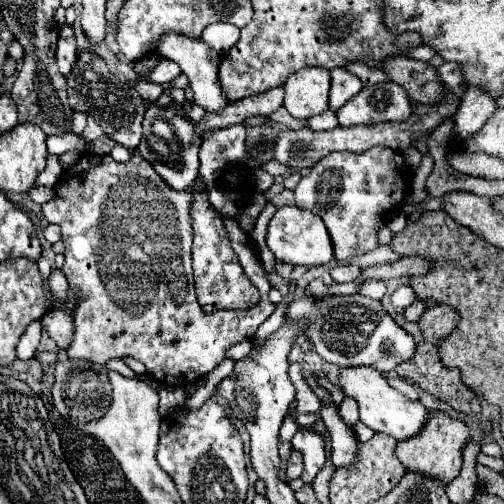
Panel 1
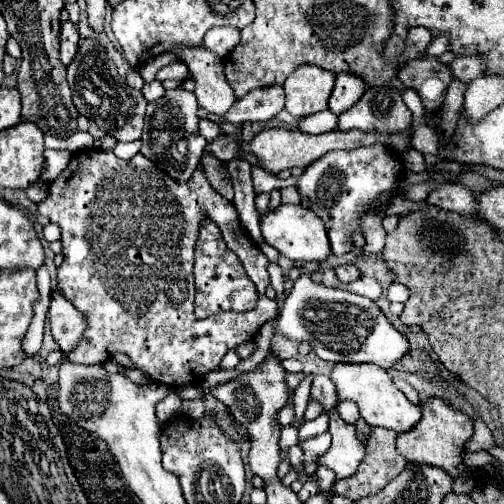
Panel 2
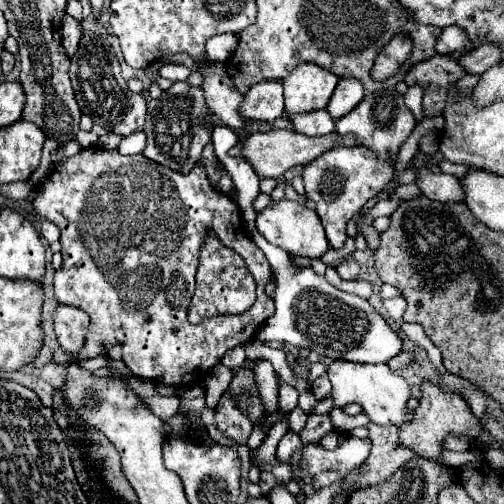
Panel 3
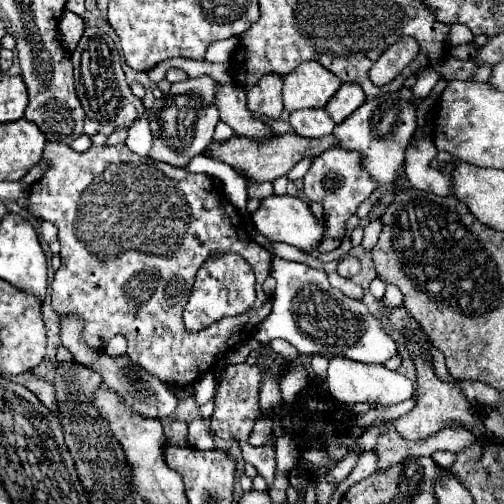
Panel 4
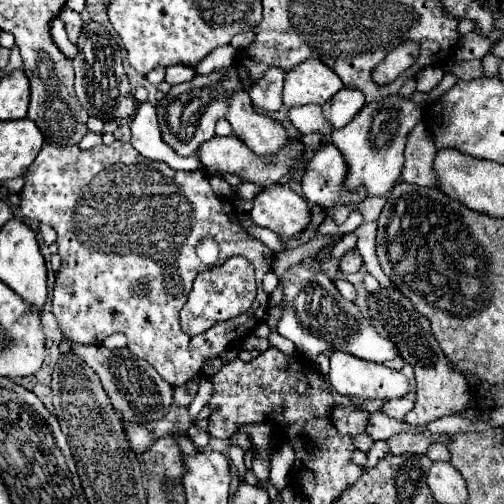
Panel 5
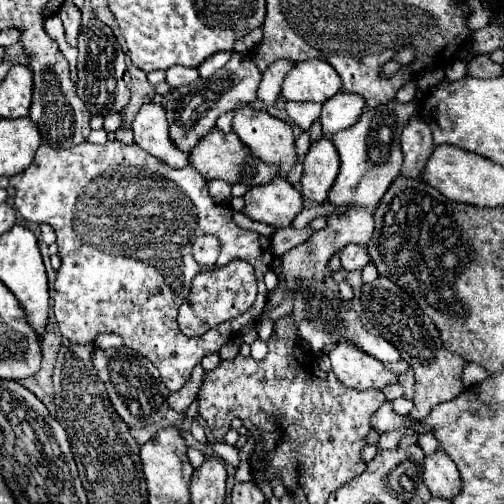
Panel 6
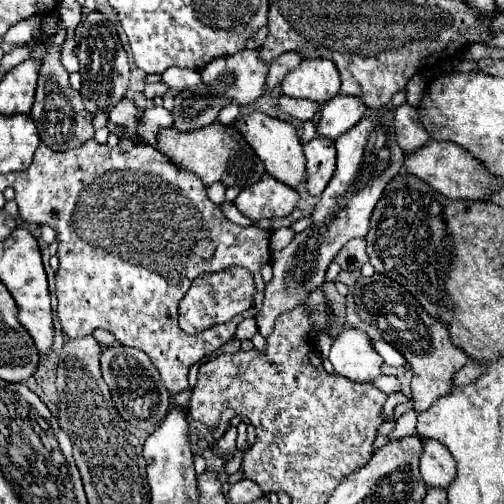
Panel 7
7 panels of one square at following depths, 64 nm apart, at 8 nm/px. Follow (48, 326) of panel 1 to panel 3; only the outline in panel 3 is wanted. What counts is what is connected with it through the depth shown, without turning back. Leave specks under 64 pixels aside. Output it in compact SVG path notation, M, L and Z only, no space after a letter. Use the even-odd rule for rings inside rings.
M58 304L54 310L54 332L60 346L66 352L76 354L84 346L86 314L76 306Z

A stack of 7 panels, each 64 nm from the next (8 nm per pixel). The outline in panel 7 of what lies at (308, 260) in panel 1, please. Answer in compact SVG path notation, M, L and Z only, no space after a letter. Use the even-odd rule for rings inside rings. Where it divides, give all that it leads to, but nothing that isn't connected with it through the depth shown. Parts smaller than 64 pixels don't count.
M266 174L264 180L244 188L234 204L250 220L270 220L290 216L298 204L298 198L300 196L294 188Z

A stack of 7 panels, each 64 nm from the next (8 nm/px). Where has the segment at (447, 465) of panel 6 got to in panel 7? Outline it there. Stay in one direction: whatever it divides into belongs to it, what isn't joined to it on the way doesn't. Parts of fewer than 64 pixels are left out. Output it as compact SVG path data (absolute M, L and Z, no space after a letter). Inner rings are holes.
M426 440L424 454L420 458L420 474L426 486L448 490L456 478L456 464L452 454L436 440Z

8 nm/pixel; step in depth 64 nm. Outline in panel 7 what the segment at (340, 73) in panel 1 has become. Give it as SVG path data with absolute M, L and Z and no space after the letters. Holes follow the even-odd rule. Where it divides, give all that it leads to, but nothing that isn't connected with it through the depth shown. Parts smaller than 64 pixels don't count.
M336 94L322 108L318 134L324 138L330 138L330 140L336 140L340 134L344 134L346 130L356 126L364 112L366 112L366 106L360 102L358 96Z

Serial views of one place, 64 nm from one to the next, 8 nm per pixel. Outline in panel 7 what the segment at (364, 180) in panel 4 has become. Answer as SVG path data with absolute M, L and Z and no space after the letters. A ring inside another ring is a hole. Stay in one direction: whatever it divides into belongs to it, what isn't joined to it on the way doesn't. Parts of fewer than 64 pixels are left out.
M316 136L312 142L304 144L306 156L306 190L310 196L320 198L336 170L336 150L332 140Z

